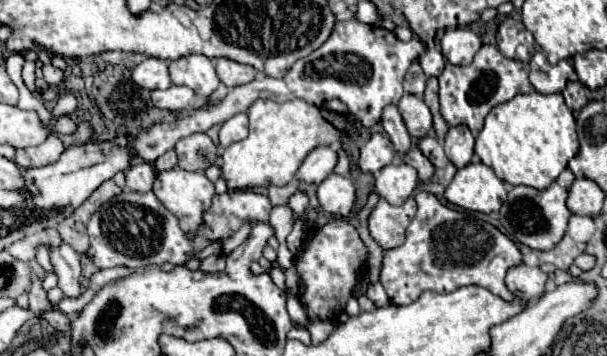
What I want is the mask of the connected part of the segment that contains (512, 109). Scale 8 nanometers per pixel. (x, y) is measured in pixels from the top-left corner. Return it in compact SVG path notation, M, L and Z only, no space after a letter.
M518 94L490 110L484 128L476 136L476 154L500 180L544 190L578 154L574 114L560 94Z

